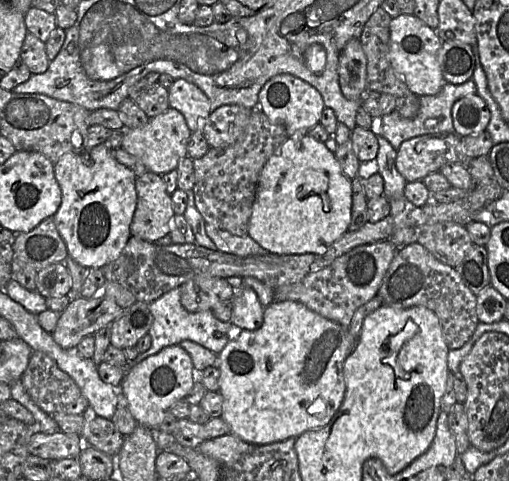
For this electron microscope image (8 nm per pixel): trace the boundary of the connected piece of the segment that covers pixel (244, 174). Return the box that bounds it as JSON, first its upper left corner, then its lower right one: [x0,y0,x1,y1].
[192,107,289,236]

